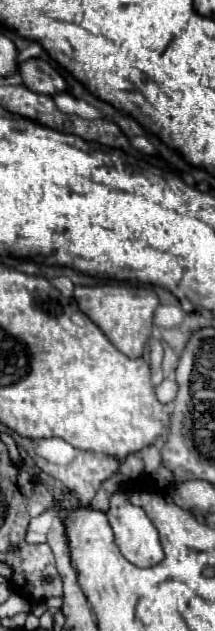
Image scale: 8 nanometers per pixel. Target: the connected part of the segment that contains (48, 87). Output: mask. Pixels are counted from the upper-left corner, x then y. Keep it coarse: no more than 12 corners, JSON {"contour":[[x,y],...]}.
{"contour":[[48,61],[20,63],[24,85],[36,93],[56,95],[68,89]]}

